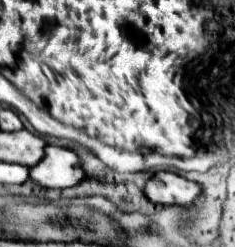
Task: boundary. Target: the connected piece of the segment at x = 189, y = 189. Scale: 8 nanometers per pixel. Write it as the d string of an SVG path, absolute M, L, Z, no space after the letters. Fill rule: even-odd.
M157 171L155 177L147 181L143 193L155 205L189 207L199 197L199 185L193 183L193 181L187 181L187 179L179 177L175 173ZM157 181L161 181L163 187L159 187Z

